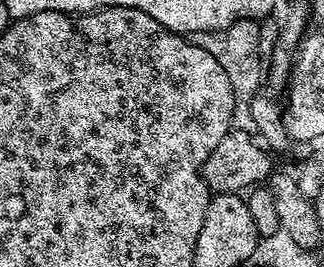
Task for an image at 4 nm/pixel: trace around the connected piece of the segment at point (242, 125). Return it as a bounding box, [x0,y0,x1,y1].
[190,19,266,130]

